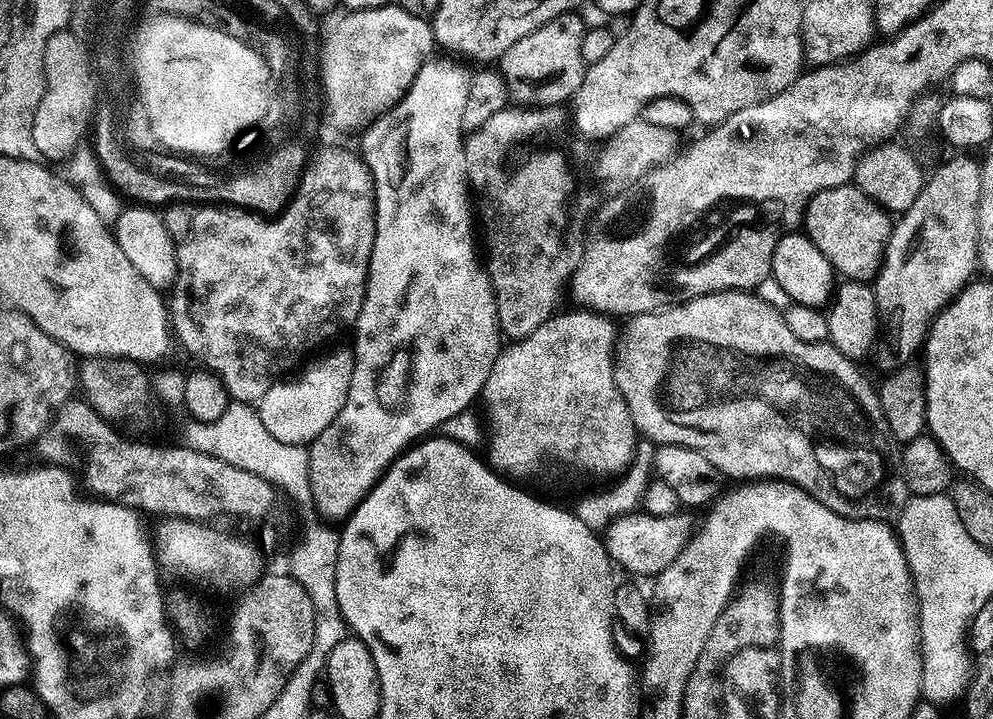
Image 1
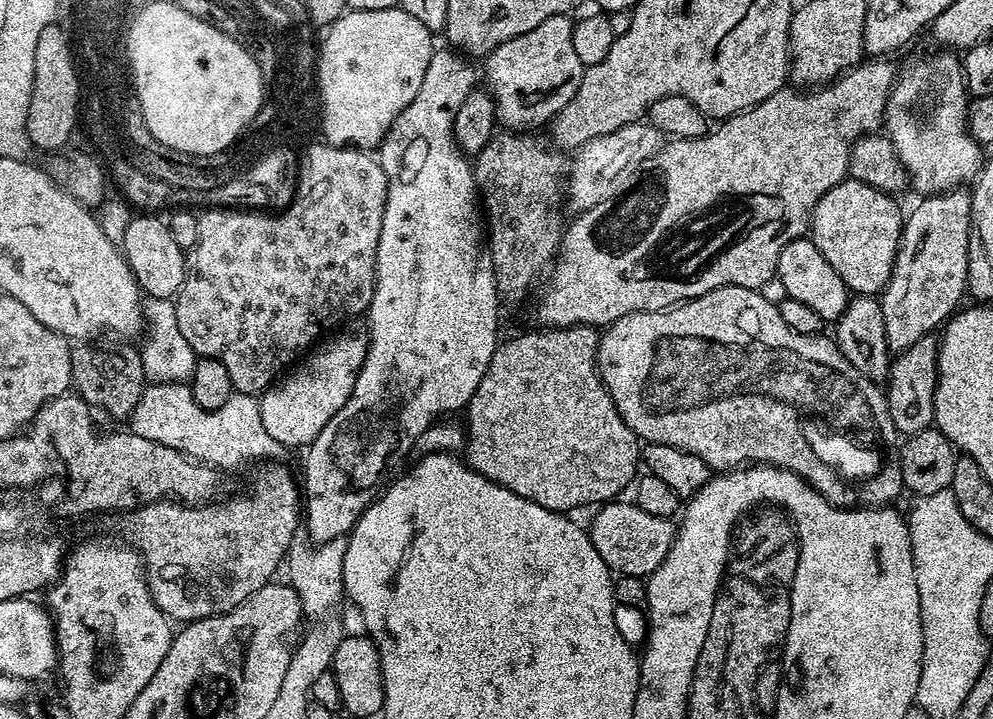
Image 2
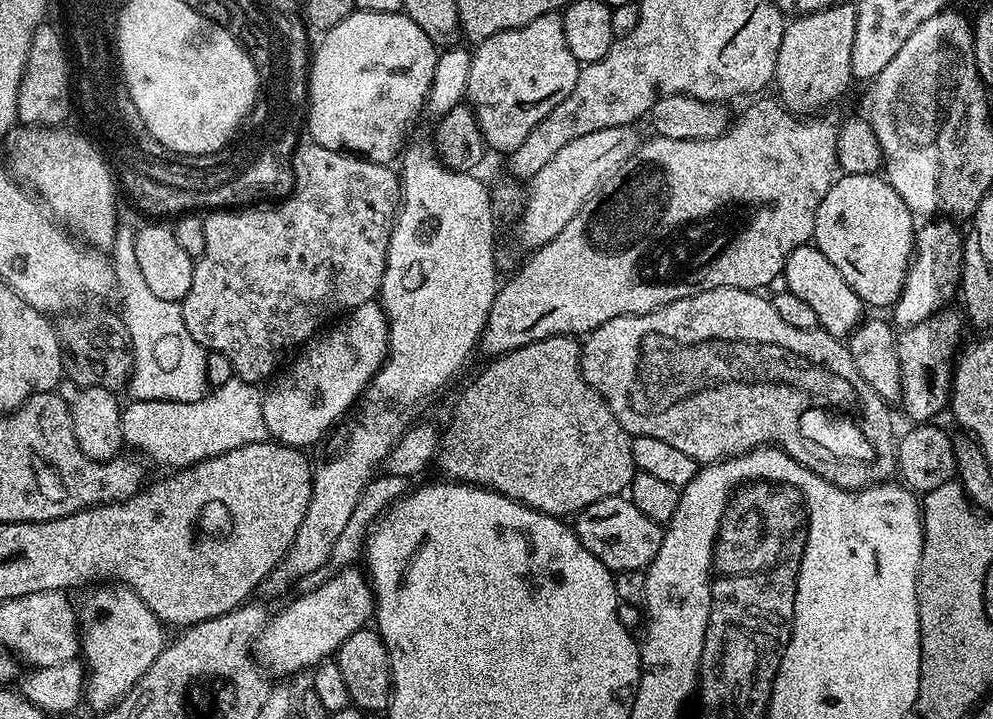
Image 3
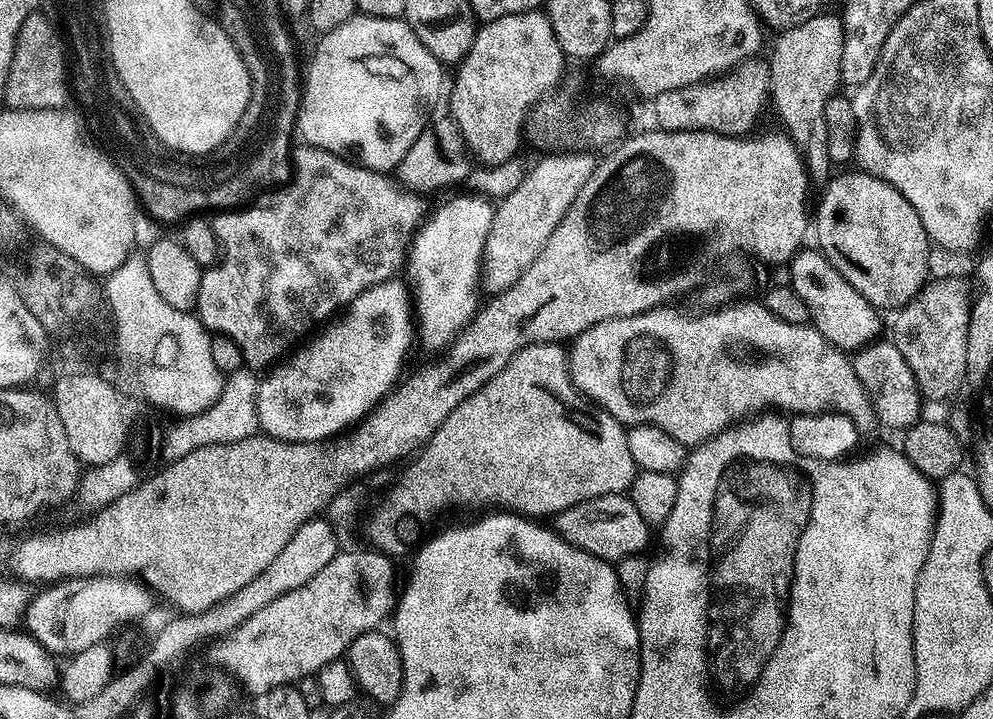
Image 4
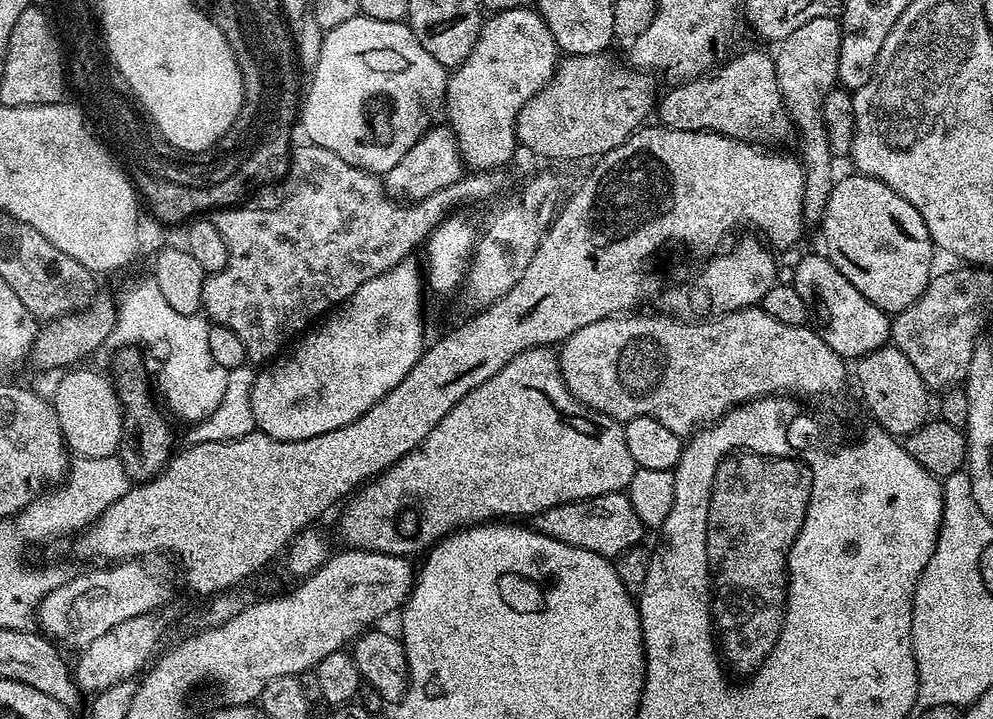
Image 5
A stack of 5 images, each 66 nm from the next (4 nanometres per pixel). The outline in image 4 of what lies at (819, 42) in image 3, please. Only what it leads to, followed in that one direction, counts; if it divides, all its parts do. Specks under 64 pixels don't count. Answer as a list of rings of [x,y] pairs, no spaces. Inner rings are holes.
[[[839,15],[811,16],[806,22],[795,24],[792,28],[785,28],[772,44],[772,57],[766,60],[768,65],[768,91],[771,107],[776,107],[780,115],[783,131],[792,137],[796,147],[800,149],[808,175],[813,181],[824,182],[829,179],[834,165],[828,153],[828,127],[826,126],[826,102],[837,95],[841,87],[840,67],[842,66],[842,42],[844,41],[844,21]]]

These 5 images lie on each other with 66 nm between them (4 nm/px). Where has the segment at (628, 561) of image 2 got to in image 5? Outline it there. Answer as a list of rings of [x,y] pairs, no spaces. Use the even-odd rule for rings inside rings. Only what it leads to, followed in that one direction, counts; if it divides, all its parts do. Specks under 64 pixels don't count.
[[[611,492],[598,498],[586,498],[554,506],[531,517],[530,524],[543,536],[549,536],[558,542],[566,542],[566,546],[590,550],[594,554],[609,558],[621,557],[631,548],[637,547],[642,541],[640,539],[646,535],[644,524],[638,518],[638,514],[634,514],[634,506],[630,506],[624,492]]]

